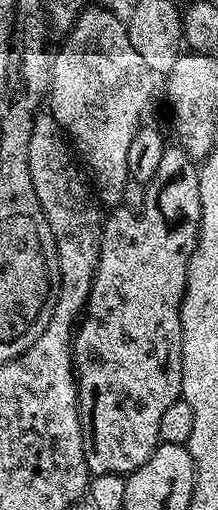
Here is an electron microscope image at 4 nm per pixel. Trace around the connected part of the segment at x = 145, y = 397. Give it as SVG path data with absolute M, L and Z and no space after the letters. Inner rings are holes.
M167 146L164 158L160 158L160 166L156 170L156 178L145 185L142 196L142 213L137 216L129 212L126 206L113 209L114 216L107 215L102 225L102 245L98 251L98 269L92 282L90 297L86 303L86 311L82 313L76 324L76 331L72 341L74 350L74 370L78 378L78 413L82 423L82 437L84 438L84 458L91 477L100 475L118 475L125 477L136 471L158 448L160 443L160 418L182 395L182 299L186 293L186 279L188 266L192 254L198 245L198 223L200 222L200 182L198 181L199 165L186 155L183 148Z

